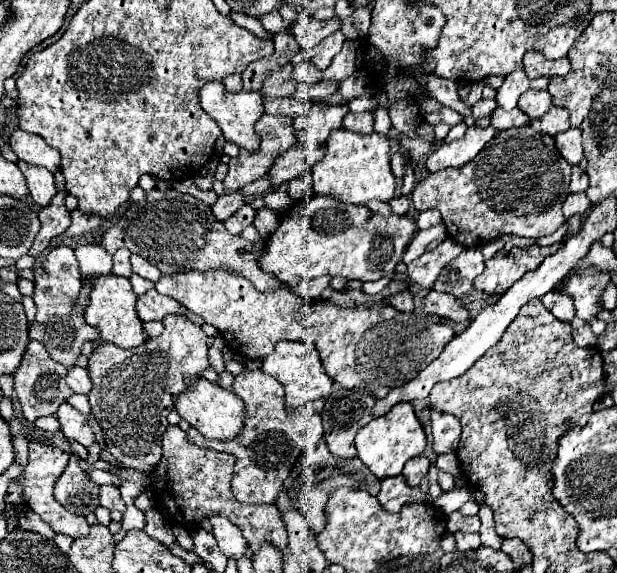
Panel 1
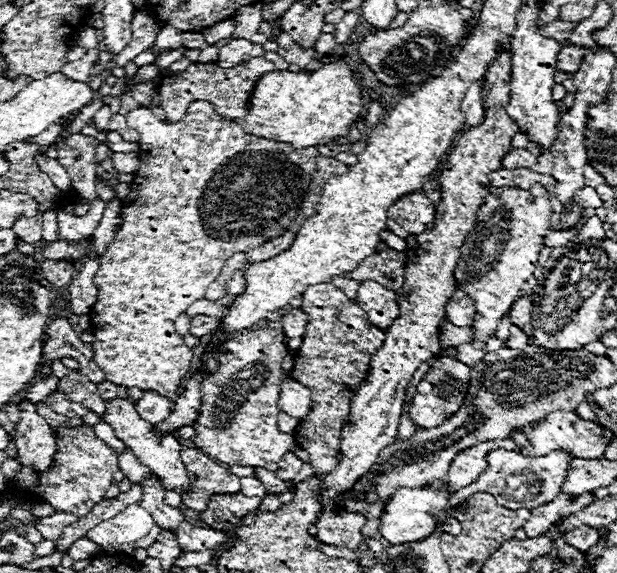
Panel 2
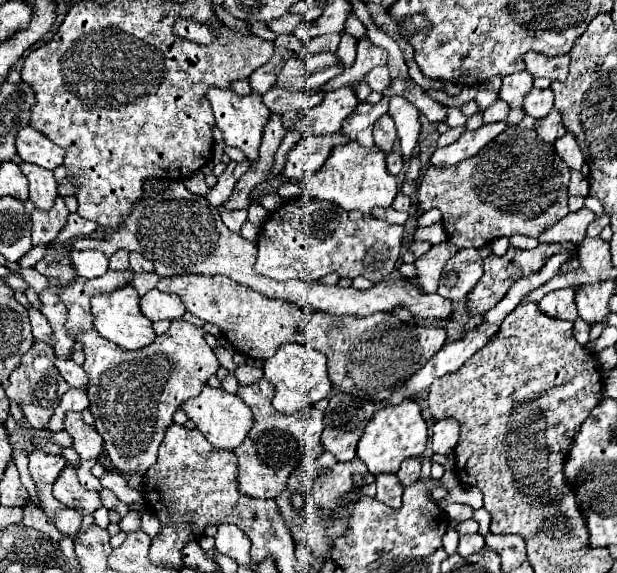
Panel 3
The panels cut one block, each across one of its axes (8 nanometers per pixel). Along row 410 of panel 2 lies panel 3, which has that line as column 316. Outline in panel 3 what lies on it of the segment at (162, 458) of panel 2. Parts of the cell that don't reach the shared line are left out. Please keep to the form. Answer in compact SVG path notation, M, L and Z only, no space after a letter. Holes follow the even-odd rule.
M342 86L326 94L318 106L312 106L312 110L304 110L294 128L302 134L302 138L334 134L340 130L342 120L356 110L356 106L358 98L352 88Z

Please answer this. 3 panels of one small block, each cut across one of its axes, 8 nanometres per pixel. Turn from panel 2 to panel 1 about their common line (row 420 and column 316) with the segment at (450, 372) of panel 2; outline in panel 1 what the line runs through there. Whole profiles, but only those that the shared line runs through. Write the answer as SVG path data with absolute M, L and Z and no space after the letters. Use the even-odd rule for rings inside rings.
M260 368L248 370L244 374L234 376L232 392L244 402L244 430L226 442L208 440L196 428L190 428L188 440L200 448L226 452L236 456L234 476L232 476L232 492L238 502L244 504L274 504L278 492L282 490L282 482L288 478L292 464L300 458L304 446L318 444L322 438L322 422L320 414L314 412L312 404L300 406L298 410L284 410L284 388L276 378L264 374Z

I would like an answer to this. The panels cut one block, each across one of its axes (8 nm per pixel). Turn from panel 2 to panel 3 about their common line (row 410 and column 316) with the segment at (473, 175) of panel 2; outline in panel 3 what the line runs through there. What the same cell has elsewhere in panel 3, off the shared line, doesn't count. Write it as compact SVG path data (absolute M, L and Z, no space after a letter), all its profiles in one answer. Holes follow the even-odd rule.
M282 344L278 352L264 362L262 372L264 372L264 378L268 378L268 382L272 382L276 388L272 404L282 414L296 414L298 410L326 398L328 392L332 390L332 384L326 372L326 356L314 350L312 346Z

